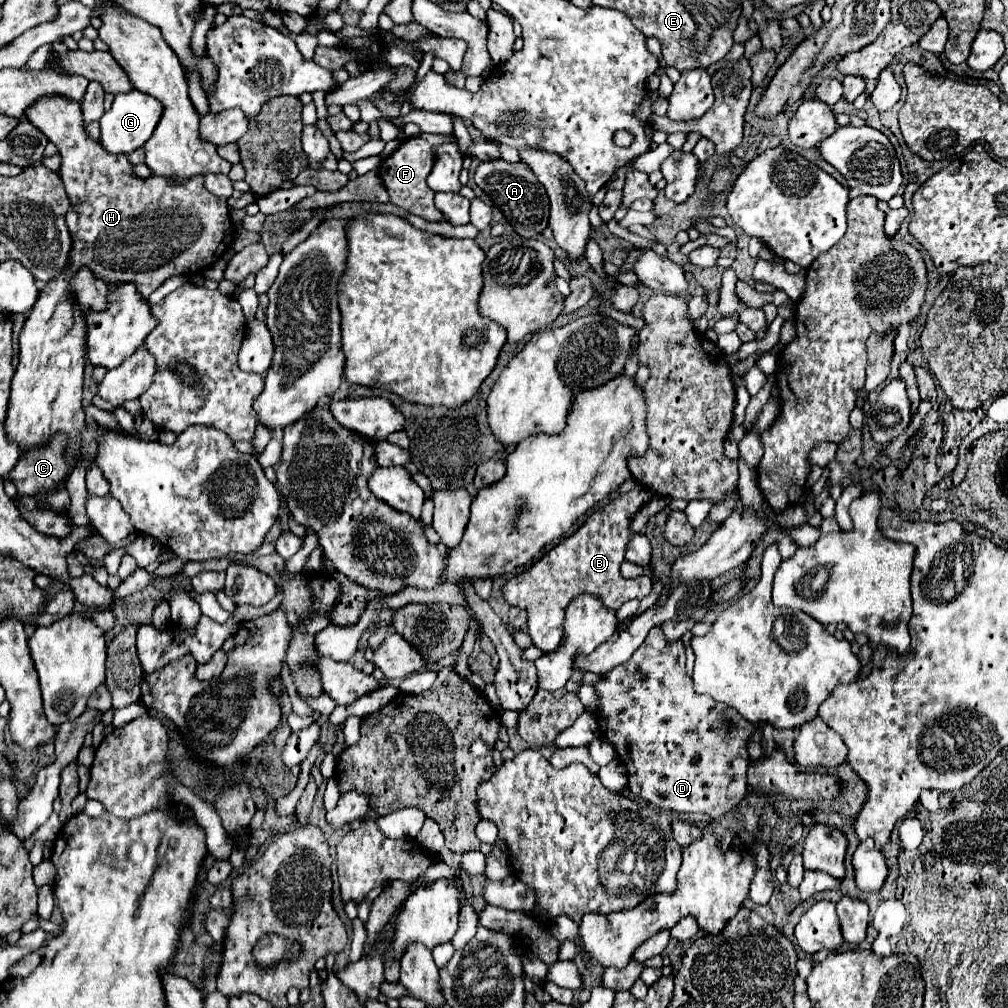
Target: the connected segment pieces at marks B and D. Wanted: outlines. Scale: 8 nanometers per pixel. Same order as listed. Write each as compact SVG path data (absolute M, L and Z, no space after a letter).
M636 484L628 494L620 494L600 510L588 516L588 520L568 538L564 538L558 546L546 552L538 562L534 562L528 570L518 576L512 576L502 586L502 596L510 606L524 608L528 612L528 634L542 652L552 652L564 632L564 616L568 604L580 594L600 596L602 606L606 610L618 610L624 602L632 598L644 598L652 582L650 578L634 578L626 580L620 574L620 564L624 562L624 552L628 540L636 534L630 528L634 514L652 500L652 490Z
M652 628L644 644L626 664L616 666L594 684L596 696L600 698L600 710L596 710L600 736L614 746L628 774L628 790L634 796L662 810L702 812L718 820L748 794L748 742L758 726L748 724L734 708L716 704L710 696L696 694L690 676L688 680L684 678L686 654L682 640L668 644L662 628Z

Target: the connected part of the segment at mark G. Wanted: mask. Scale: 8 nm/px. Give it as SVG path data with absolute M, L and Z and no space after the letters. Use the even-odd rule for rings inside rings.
M134 90L126 92L126 94L118 94L114 98L112 108L108 112L104 112L104 116L100 118L100 144L102 144L102 148L112 154L130 154L136 148L144 146L160 120L160 112L162 112L160 102L148 94L134 92Z

